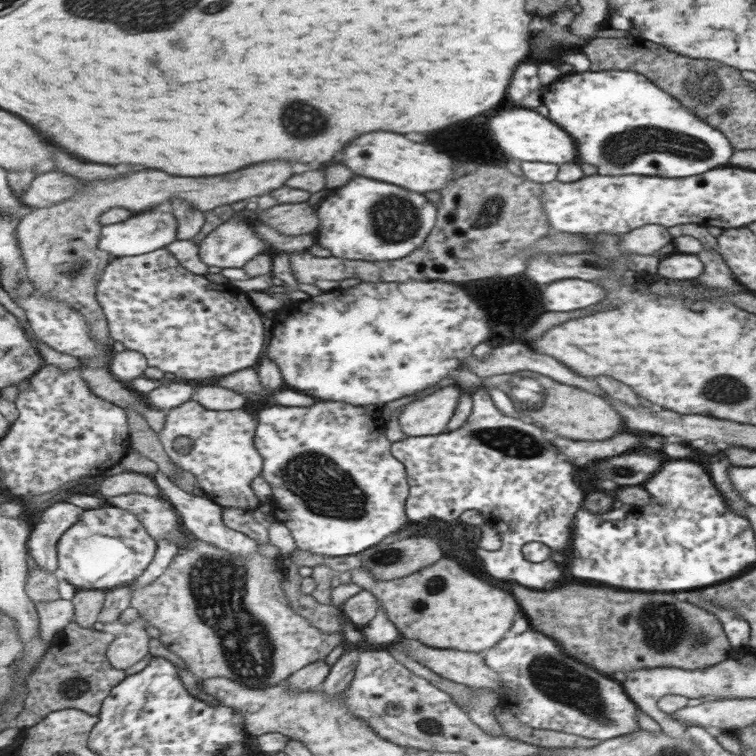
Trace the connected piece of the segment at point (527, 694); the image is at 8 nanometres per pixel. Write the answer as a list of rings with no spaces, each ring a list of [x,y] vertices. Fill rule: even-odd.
[[[532,629],[520,635],[512,634],[496,647],[489,648],[484,660],[488,668],[492,668],[501,676],[506,688],[513,691],[511,701],[504,703],[505,707],[509,708],[528,728],[563,731],[586,739],[596,738],[601,742],[640,730],[639,723],[636,721],[638,706],[625,693],[622,684],[567,656],[556,640],[544,634]]]

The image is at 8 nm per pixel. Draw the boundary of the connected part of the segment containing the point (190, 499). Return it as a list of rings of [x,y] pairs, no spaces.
[[[159,471],[154,475],[161,486],[162,493],[173,502],[176,510],[182,518],[182,527],[189,533],[196,535],[202,541],[208,541],[224,550],[229,550],[236,557],[251,557],[258,552],[258,541],[243,532],[230,528],[225,523],[224,507],[208,496],[196,496],[185,492],[177,486],[170,476]]]

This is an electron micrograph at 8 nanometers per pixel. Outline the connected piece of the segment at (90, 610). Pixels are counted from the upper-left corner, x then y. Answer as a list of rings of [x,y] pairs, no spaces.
[[[80,589],[74,597],[76,606],[76,619],[74,622],[82,628],[92,628],[100,619],[106,605],[106,597],[109,596],[104,590]]]

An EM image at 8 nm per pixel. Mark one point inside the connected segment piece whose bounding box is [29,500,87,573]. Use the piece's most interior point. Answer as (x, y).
(58, 518)

